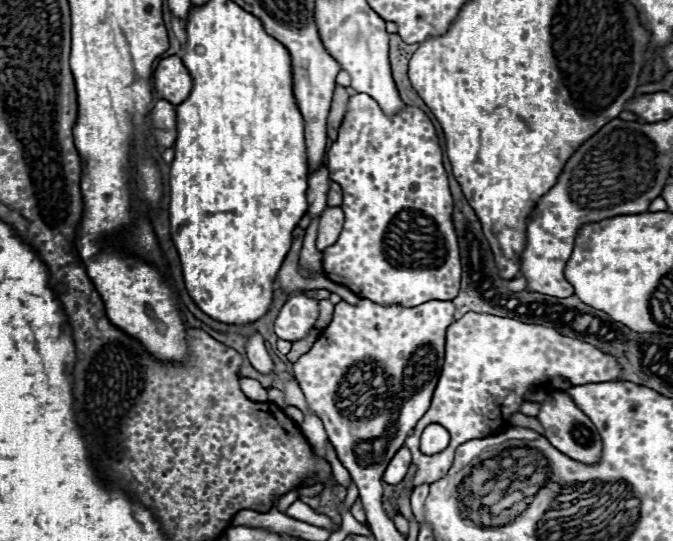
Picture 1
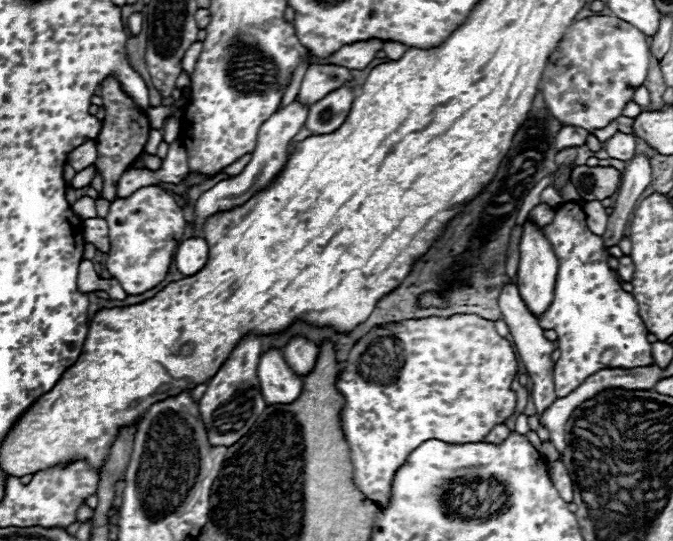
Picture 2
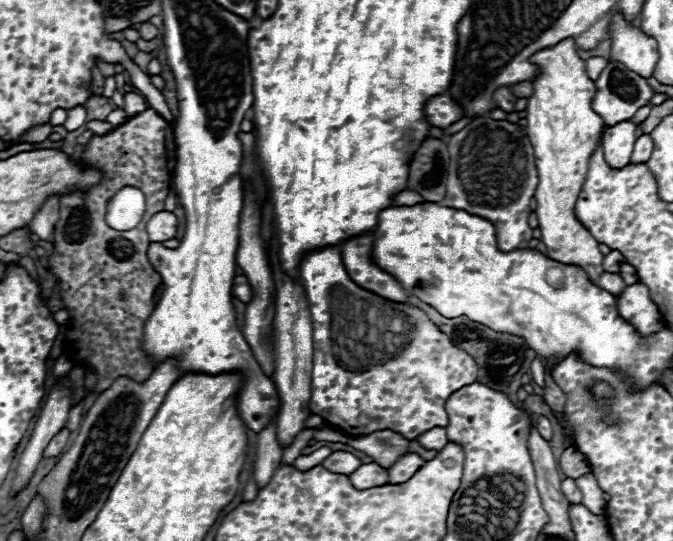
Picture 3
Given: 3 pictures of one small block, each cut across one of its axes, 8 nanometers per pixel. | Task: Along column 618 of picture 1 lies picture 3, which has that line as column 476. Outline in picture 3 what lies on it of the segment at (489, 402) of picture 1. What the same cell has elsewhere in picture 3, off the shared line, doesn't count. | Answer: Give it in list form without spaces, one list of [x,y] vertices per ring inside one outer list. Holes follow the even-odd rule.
[[[322,248],[306,254],[300,266],[300,282],[312,320],[312,396],[310,410],[346,436],[368,436],[376,430],[396,430],[414,440],[434,426],[448,426],[446,400],[452,392],[476,382],[478,366],[464,350],[458,350],[426,314],[414,306],[396,304],[374,292],[362,290],[348,276],[338,248]]]

